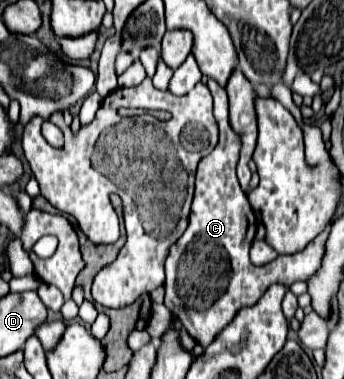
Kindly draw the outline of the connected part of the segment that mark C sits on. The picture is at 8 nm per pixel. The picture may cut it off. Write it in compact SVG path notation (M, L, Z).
M208 79L208 89L214 97L214 117L220 127L220 141L214 151L198 163L190 225L170 247L164 283L164 305L170 307L172 315L180 319L182 327L202 347L208 347L214 341L218 331L222 331L234 319L242 305L254 305L272 283L292 285L294 281L308 281L314 277L322 267L328 241L328 231L324 231L320 237L316 237L316 241L312 241L312 245L296 255L279 255L278 259L262 267L256 267L250 261L250 245L256 235L256 215L236 179L242 141L228 121L226 89L214 79Z

